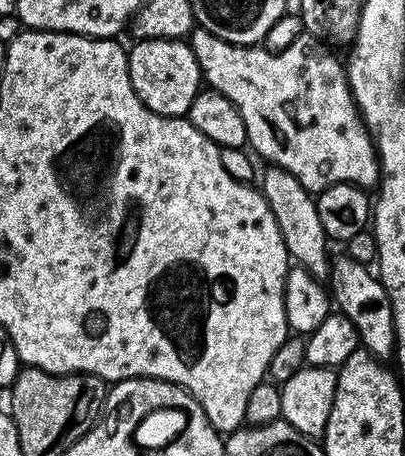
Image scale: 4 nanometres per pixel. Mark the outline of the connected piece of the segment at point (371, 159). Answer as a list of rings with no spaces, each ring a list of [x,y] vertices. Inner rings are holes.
[[[195,26],[188,42],[202,71],[205,86],[219,91],[232,101],[232,105],[236,105],[236,109],[240,109],[240,117],[244,117],[246,142],[259,160],[267,159],[267,164],[292,173],[296,181],[300,181],[300,185],[311,193],[337,183],[355,183],[357,187],[370,189],[379,182],[378,152],[354,103],[343,60],[338,60],[334,56],[337,54],[315,35],[299,33],[283,51],[265,51],[262,45],[238,47]]]

